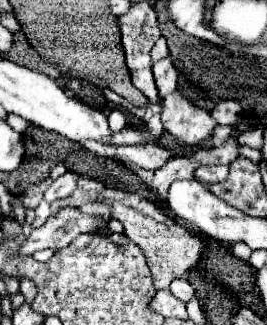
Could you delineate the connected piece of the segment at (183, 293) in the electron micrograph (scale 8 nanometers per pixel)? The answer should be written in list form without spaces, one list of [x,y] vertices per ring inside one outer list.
[[[175,279],[173,283],[171,283],[171,293],[179,299],[179,301],[183,301],[183,303],[187,303],[191,297],[193,297],[193,287],[191,287],[191,283],[187,281],[187,279]]]

